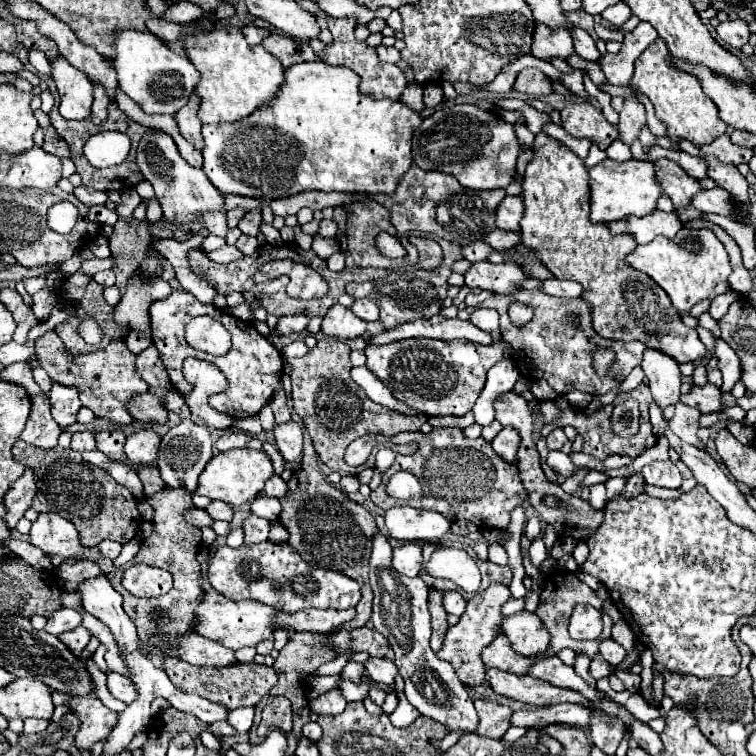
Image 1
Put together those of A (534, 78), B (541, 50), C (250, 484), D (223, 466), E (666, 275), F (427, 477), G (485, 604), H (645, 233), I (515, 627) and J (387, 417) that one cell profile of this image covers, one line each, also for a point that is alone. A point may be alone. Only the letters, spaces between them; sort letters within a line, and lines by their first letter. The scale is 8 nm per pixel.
A
B
C D
E
F
G
H
I
J

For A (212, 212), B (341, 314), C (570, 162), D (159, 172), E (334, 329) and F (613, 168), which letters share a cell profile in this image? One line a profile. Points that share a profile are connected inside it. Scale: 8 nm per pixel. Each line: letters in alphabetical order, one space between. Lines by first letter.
A D
B E
C
F

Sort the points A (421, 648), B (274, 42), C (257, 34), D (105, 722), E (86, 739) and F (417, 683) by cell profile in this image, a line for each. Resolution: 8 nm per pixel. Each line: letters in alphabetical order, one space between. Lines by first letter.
A F
B
C
D E

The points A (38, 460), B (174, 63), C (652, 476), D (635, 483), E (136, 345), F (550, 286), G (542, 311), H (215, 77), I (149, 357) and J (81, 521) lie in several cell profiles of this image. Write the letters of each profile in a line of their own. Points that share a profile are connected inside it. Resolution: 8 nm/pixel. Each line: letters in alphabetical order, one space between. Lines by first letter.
A J
B
C
D
E
F
G
H
I

